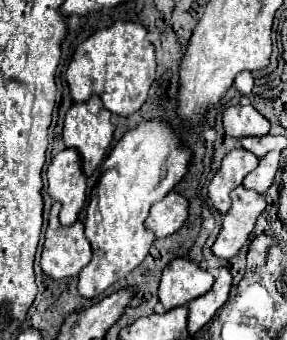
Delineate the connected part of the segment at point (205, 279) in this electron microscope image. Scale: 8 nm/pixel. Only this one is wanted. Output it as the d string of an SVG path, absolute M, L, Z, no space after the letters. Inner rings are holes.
M175 258L163 270L157 292L159 302L165 306L165 310L189 304L191 300L207 294L213 280L215 278L207 270L201 270L189 258Z

